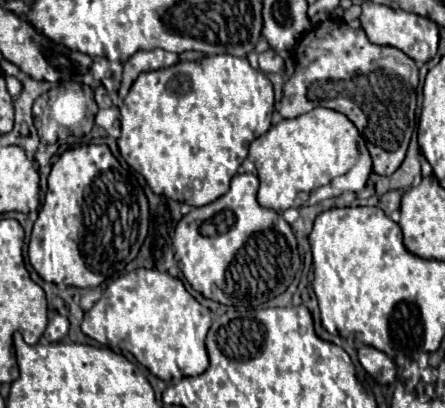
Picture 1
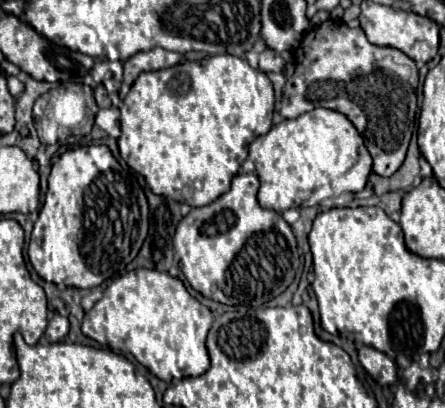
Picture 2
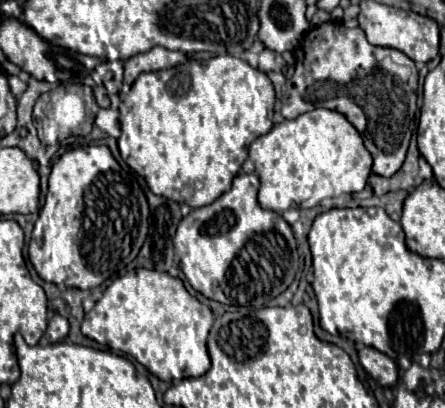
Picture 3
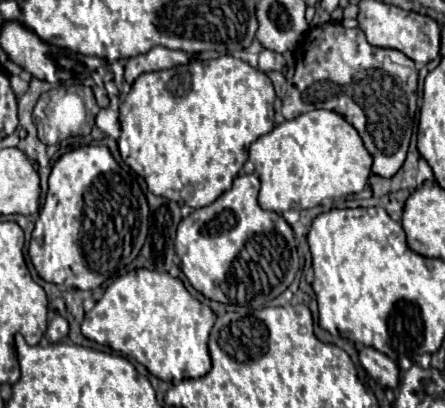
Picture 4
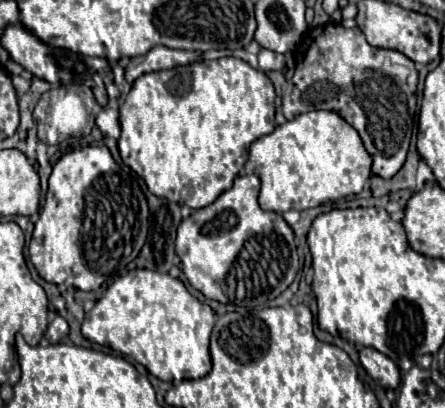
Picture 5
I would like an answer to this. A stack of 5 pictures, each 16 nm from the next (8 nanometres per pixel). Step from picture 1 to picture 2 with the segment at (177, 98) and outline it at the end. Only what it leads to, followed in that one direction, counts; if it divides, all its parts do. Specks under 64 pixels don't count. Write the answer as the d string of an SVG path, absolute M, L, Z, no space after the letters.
M222 54L222 56L210 56L204 58L200 62L182 62L178 66L166 68L166 70L156 70L156 72L142 72L136 82L132 84L130 92L123 99L119 106L119 122L121 126L121 135L117 140L121 157L126 161L130 168L134 168L136 172L140 172L148 186L152 188L154 194L172 198L176 202L186 202L190 206L206 206L210 202L214 202L218 196L222 196L224 192L228 192L232 178L236 176L238 168L242 166L242 162L248 156L248 146L254 138L258 138L260 134L268 132L272 128L272 112L274 112L274 88L272 82L268 80L268 76L260 70L254 70L246 60L230 56L230 54Z

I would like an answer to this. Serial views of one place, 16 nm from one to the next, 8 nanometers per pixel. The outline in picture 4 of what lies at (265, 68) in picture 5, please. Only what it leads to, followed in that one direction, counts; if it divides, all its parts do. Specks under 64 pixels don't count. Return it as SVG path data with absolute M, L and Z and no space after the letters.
M262 50L260 52L260 70L270 72L270 70L282 70L284 68L284 58L282 54L276 54L272 50Z

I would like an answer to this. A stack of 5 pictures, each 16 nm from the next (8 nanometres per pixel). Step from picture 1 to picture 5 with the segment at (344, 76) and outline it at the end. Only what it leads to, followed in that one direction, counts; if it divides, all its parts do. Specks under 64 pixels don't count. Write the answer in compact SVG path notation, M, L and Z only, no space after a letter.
M334 22L308 30L302 42L298 44L294 56L296 56L296 72L292 80L286 82L286 90L282 96L282 114L286 116L286 120L292 120L298 114L310 110L338 112L348 124L352 124L358 130L368 154L374 160L372 174L382 178L392 178L406 160L408 144L414 130L416 84L418 84L418 72L414 68L414 62L396 50L370 46L364 34L360 32L360 28L348 30L342 24L334 24Z

